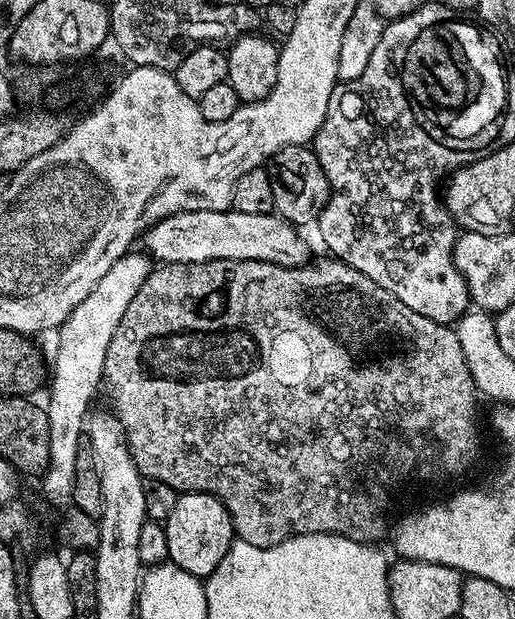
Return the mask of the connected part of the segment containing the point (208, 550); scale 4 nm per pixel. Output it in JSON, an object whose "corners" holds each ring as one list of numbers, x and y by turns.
{"corners":[[209,493,179,494,163,527,168,544,168,561,201,579,207,579,218,563,222,563,234,540,232,516,221,501]]}

